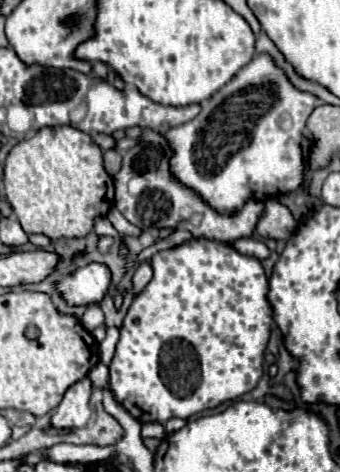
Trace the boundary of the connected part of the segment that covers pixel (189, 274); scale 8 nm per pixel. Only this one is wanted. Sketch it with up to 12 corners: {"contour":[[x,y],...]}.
{"contour":[[150,258],[110,390],[136,420],[250,392],[272,332],[258,258]]}

